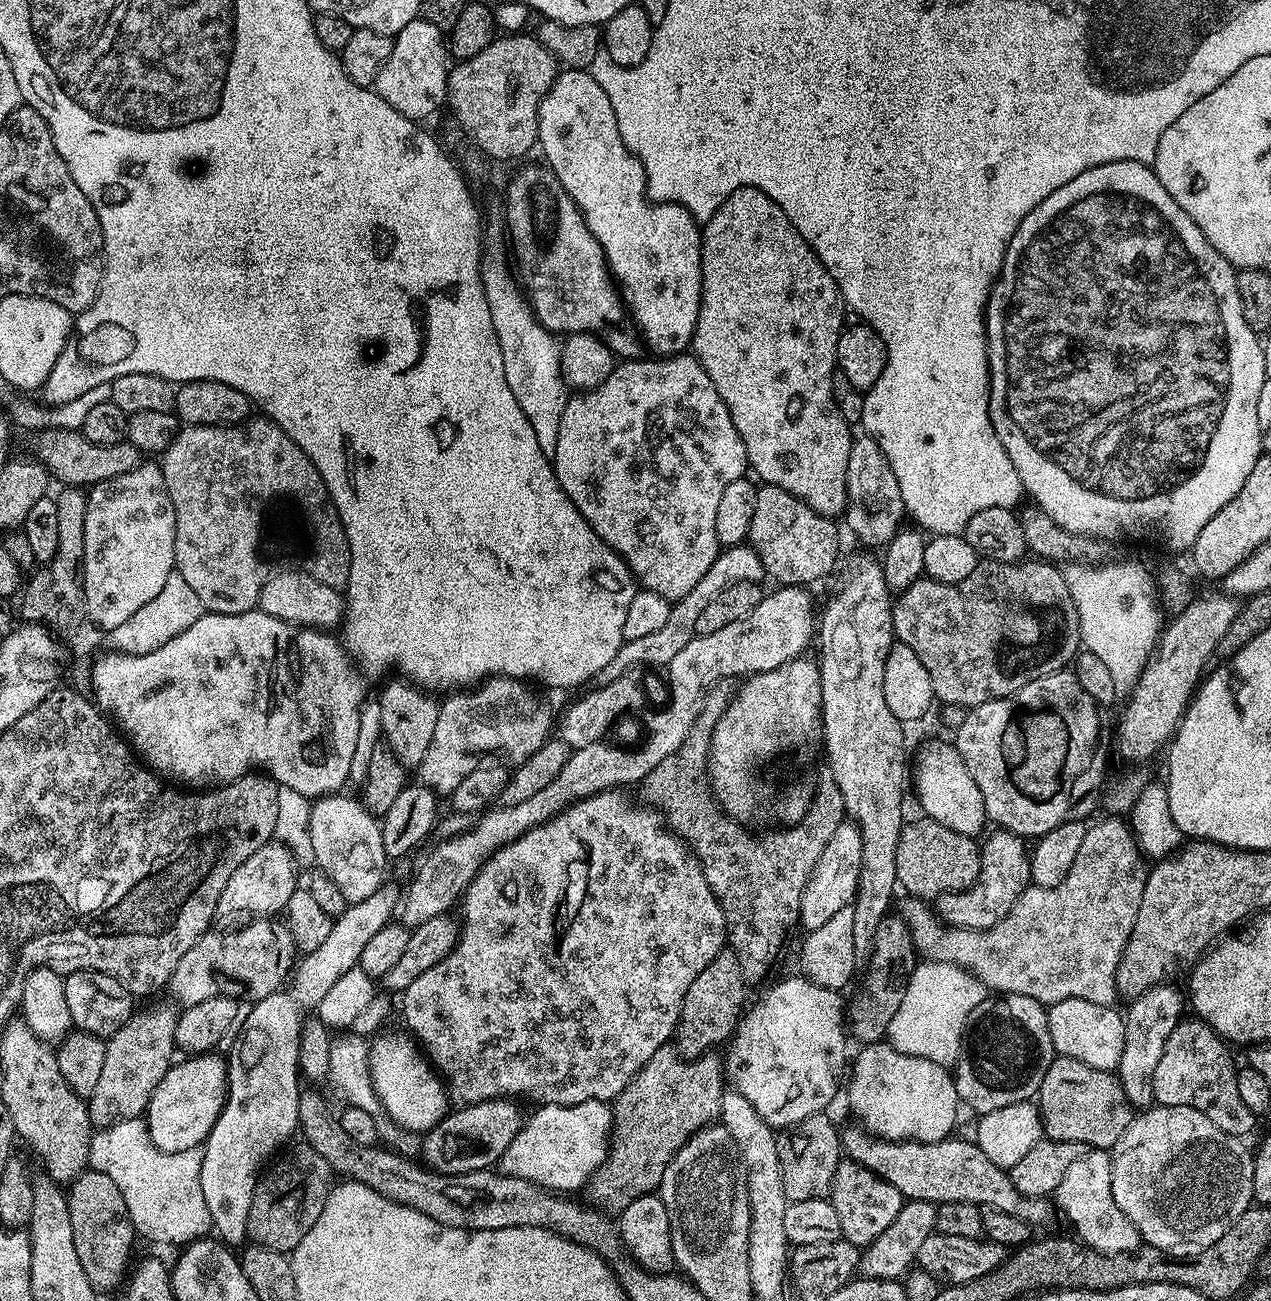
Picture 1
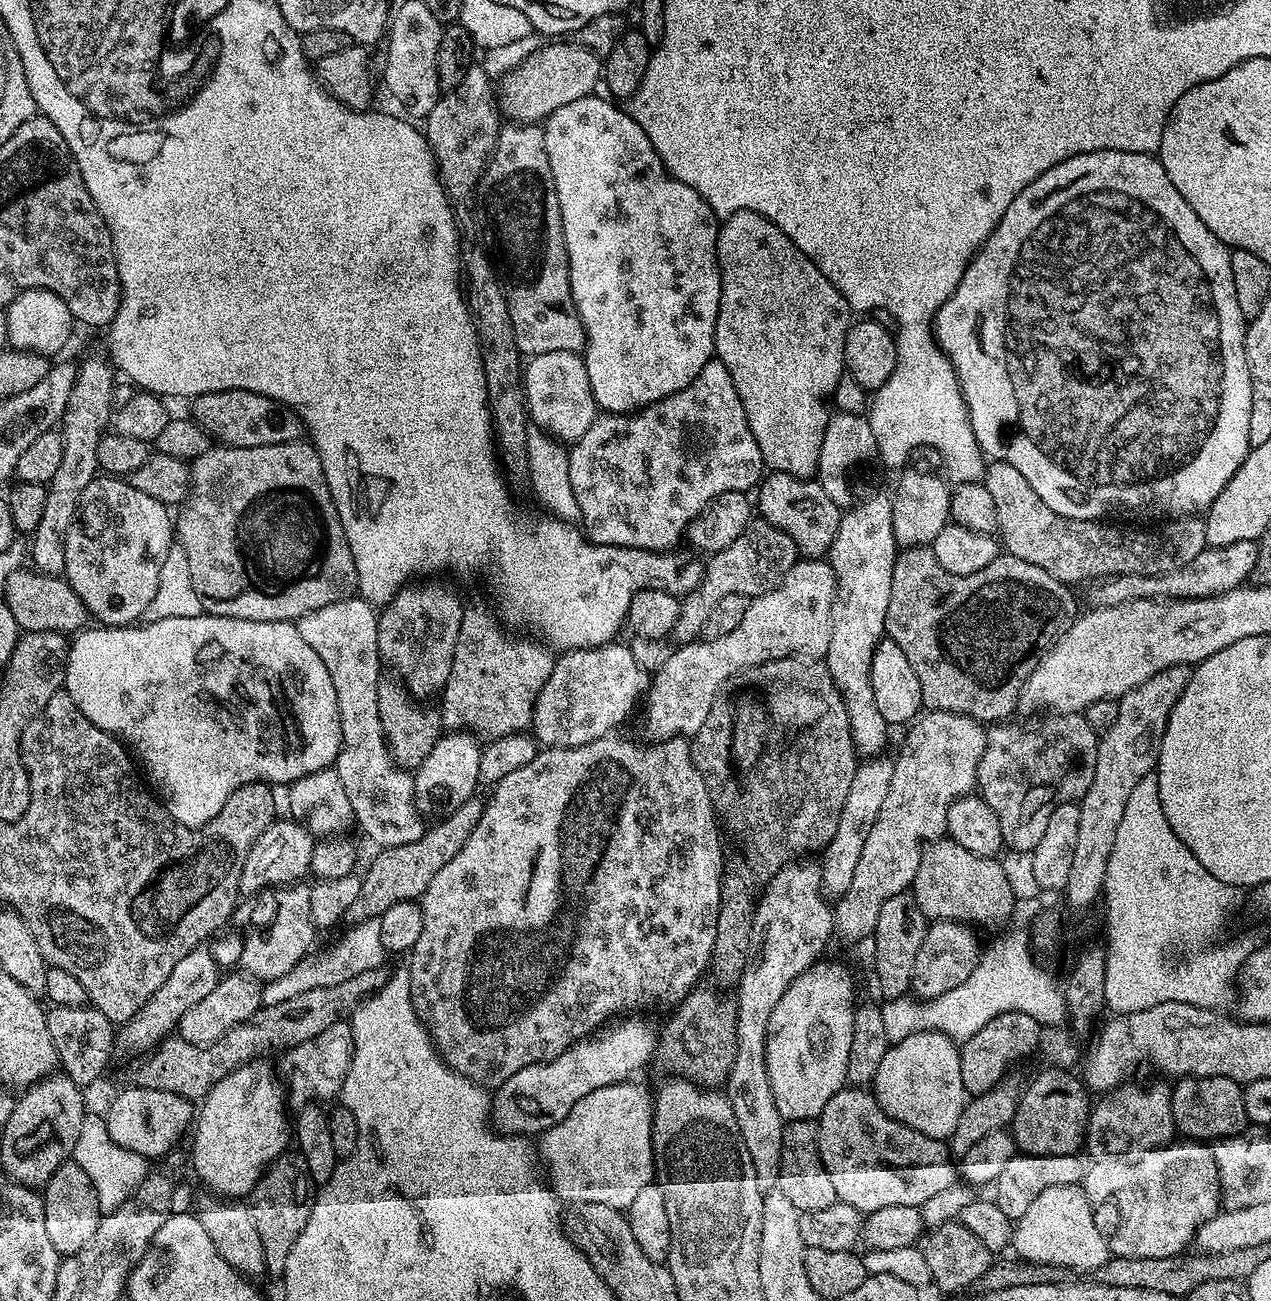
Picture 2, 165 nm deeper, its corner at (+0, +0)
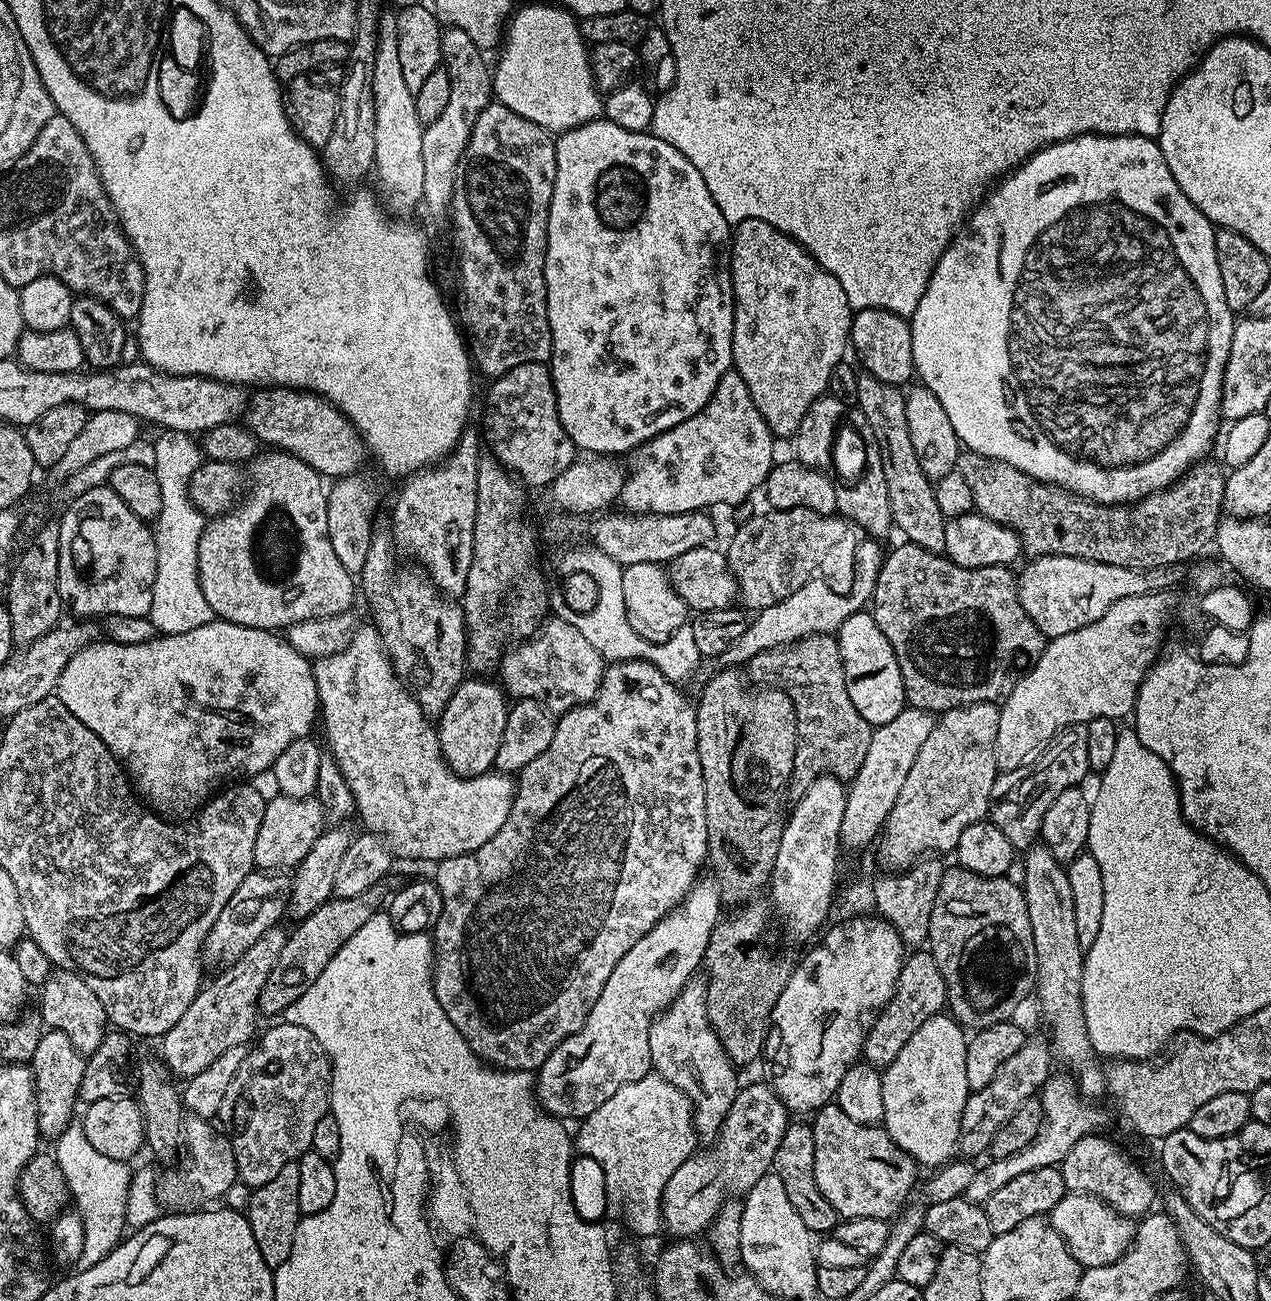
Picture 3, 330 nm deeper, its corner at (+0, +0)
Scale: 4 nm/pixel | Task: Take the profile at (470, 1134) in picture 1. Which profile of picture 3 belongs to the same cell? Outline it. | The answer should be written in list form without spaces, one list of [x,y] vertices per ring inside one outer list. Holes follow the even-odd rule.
[[[697,879],[696,885],[688,891],[686,899],[673,912],[663,916],[649,932],[642,934],[642,938],[638,938],[638,942],[634,942],[634,946],[630,946],[626,954],[622,954],[618,966],[614,966],[613,972],[610,973],[606,986],[602,986],[602,994],[598,994],[598,1002],[594,1002],[582,1030],[562,1041],[535,1073],[536,1098],[540,1101],[541,1108],[557,1120],[583,1121],[584,1117],[594,1114],[594,1110],[598,1110],[598,1106],[602,1106],[606,1098],[618,1094],[622,1086],[638,1082],[653,1071],[650,1054],[652,1021],[672,1005],[674,998],[687,986],[688,981],[701,971],[710,934],[722,919],[720,887],[715,879],[704,879]]]

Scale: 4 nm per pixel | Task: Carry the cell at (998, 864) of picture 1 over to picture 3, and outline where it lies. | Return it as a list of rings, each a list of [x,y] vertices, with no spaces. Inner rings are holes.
[[[916,950],[905,959],[902,970],[898,976],[896,989],[890,1002],[882,1010],[880,1017],[874,1022],[870,1034],[864,1039],[863,1059],[873,1068],[885,1069],[898,1058],[902,1046],[910,1042],[910,1037],[930,1018],[941,1015],[948,1003],[946,982],[942,974],[936,971],[936,963],[931,951]]]

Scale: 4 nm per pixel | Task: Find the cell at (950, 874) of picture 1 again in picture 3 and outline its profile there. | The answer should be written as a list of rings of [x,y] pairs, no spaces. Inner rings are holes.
[[[959,866],[949,867],[942,878],[942,884],[938,886],[938,898],[934,898],[934,910],[930,910],[930,930],[928,931],[926,944],[936,963],[936,971],[942,974],[942,978],[946,982],[947,1011],[952,1019],[965,1030],[979,1030],[1011,1021],[1015,1017],[1012,1015],[1019,1010],[1020,1003],[1027,996],[1031,997],[1035,993],[1036,955],[1034,954],[1034,934],[1030,930],[1030,910],[1026,910],[1023,887],[1017,881],[1015,884],[1012,878],[1008,876],[979,876]]]

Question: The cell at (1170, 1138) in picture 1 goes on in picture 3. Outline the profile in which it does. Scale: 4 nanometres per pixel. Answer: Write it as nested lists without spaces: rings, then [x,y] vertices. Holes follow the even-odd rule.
[[[1065,1191],[1058,1206],[1054,1206],[1050,1213],[1050,1223],[1053,1230],[1064,1239],[1081,1269],[1106,1266],[1122,1258],[1122,1254],[1136,1237],[1136,1224],[1131,1219],[1121,1216],[1096,1196],[1087,1196],[1081,1192]]]

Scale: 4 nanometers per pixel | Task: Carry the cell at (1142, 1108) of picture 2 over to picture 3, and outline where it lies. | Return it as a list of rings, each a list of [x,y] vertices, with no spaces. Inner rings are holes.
[[[1089,1134],[1074,1142],[1074,1150],[1070,1150],[1070,1154],[1066,1154],[1064,1161],[1058,1165],[1065,1189],[1096,1196],[1125,1218],[1143,1217],[1153,1207],[1152,1184],[1147,1174],[1134,1161],[1128,1160],[1127,1154],[1118,1145],[1096,1135],[1100,1134]]]

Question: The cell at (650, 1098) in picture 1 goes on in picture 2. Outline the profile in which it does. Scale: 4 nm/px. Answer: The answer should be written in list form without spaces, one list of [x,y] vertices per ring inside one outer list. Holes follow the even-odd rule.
[[[697,986],[687,992],[676,1012],[661,1027],[656,1041],[655,1059],[673,1077],[691,1080],[702,1088],[719,1089],[727,1085],[738,1050],[736,1001],[719,987]]]

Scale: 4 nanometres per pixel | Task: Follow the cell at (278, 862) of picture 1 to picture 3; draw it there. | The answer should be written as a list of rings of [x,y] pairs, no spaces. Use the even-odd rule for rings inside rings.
[[[279,796],[273,800],[267,801],[262,814],[262,826],[258,826],[258,842],[254,842],[254,865],[260,870],[292,870],[297,864],[302,862],[302,858],[306,858],[306,854],[310,854],[310,846],[314,846],[314,842],[318,842],[318,838],[324,832],[326,827],[326,813],[324,807],[317,802],[312,796],[303,796],[301,800],[298,798],[290,798],[289,796]]]

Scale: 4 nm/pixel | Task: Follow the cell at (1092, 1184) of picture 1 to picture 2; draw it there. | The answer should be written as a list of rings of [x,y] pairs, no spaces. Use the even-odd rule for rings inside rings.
[[[1079,1184],[1050,1186],[1032,1205],[1012,1229],[1011,1251],[1029,1264],[1049,1264],[1076,1272],[1095,1273],[1110,1258],[1108,1236],[1100,1233],[1096,1225],[1094,1205]]]

